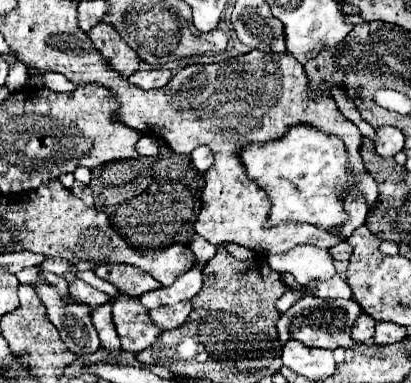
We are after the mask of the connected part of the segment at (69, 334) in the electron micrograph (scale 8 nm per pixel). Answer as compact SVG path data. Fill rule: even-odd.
M33 266L33 268L25 268L23 272L19 272L17 278L19 278L21 284L29 284L29 286L35 288L35 292L37 292L39 298L41 298L41 302L43 302L45 308L47 308L49 320L57 326L57 330L59 330L59 334L61 334L61 338L63 338L63 342L65 342L65 346L67 346L69 350L73 350L73 352L77 352L77 354L95 352L95 350L99 348L99 338L97 338L95 326L93 326L93 322L91 322L91 310L87 308L87 304L75 302L75 300L71 300L71 298L69 298L67 302L63 302L63 298L61 298L59 292L55 290L55 286L49 284L47 280L43 280L41 272L43 272L43 270L41 270L39 266Z

